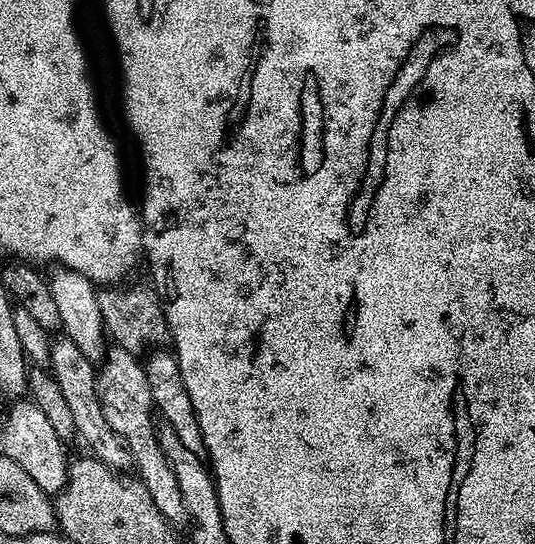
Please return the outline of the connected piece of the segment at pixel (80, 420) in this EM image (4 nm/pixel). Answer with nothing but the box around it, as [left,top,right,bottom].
[50,336,132,472]

